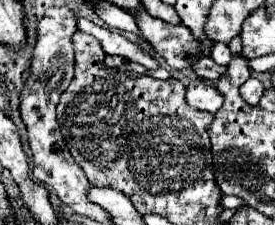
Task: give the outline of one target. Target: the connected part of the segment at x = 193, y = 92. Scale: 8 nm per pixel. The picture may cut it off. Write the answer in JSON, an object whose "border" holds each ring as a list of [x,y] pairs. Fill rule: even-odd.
{"border":[[[202,79],[190,81],[190,85],[186,89],[186,101],[190,107],[208,111],[208,113],[216,113],[222,107],[220,93],[210,83],[206,83]]]}

